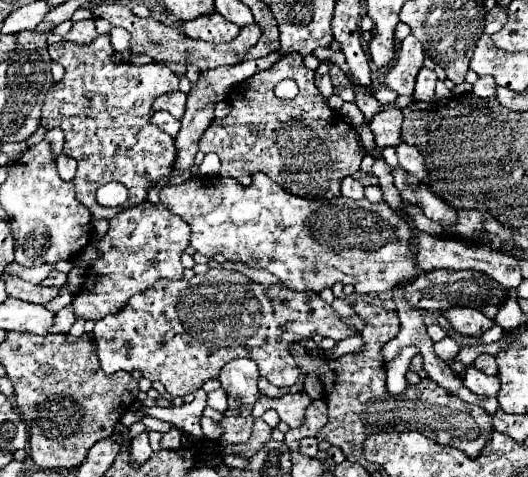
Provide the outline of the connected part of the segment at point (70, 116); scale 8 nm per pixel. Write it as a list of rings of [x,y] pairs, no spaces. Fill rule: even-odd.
[[[109,34],[97,36],[87,46],[73,42],[51,44],[49,54],[53,62],[63,64],[65,78],[49,90],[43,102],[41,124],[49,130],[59,126],[65,132],[63,154],[75,158],[79,164],[77,180],[73,180],[77,200],[91,210],[95,220],[113,218],[121,208],[141,204],[149,184],[171,172],[175,160],[174,138],[153,125],[149,116],[157,96],[179,90],[179,78],[165,64],[113,64],[109,60],[113,54]],[[107,182],[121,182],[129,188],[129,198],[123,206],[111,208],[97,204],[97,188]]]

